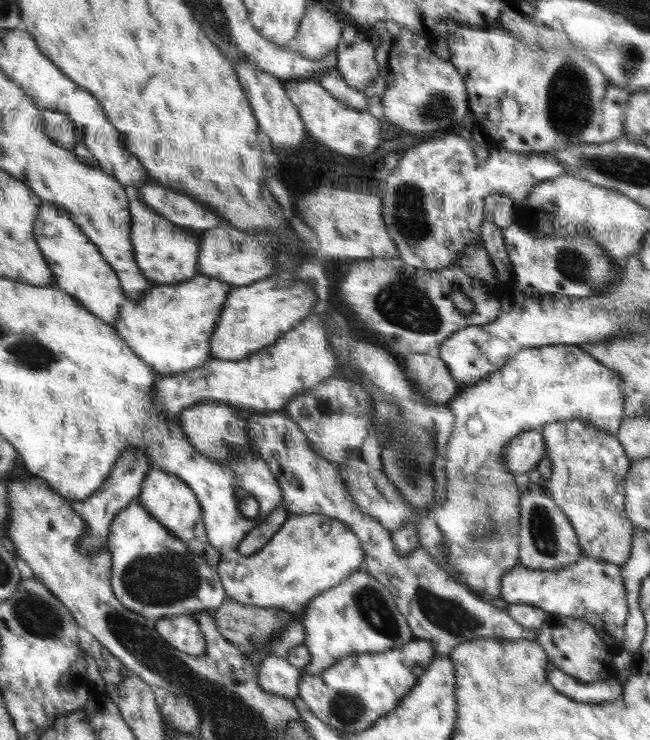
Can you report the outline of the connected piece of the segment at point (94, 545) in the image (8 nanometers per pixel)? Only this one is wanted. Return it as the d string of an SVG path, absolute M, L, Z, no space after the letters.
M126 450L121 453L121 456L116 460L112 472L108 475L108 479L94 492L90 499L86 500L70 500L66 499L78 515L86 521L88 530L78 538L76 543L77 551L83 556L95 554L99 548L107 545L108 535L110 535L110 525L114 517L125 509L132 501L137 500L142 493L142 486L146 475L150 470L150 461L147 454L140 450Z

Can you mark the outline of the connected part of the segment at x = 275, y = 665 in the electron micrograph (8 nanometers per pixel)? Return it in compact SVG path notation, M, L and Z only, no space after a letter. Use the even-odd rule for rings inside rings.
M266 656L258 668L258 684L269 696L294 700L299 697L301 672L286 658Z

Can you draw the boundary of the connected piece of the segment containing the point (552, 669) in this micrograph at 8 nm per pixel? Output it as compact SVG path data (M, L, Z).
M550 662L547 666L547 677L549 683L558 692L571 700L583 703L603 703L604 701L619 703L624 687L618 677L610 675L591 683L580 682Z

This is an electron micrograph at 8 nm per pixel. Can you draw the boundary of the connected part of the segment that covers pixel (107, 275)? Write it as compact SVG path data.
M43 201L38 206L37 219L34 224L34 237L44 260L54 273L54 284L73 296L82 308L86 308L102 322L114 324L126 297L118 276L98 247L70 220L69 212L64 206Z

